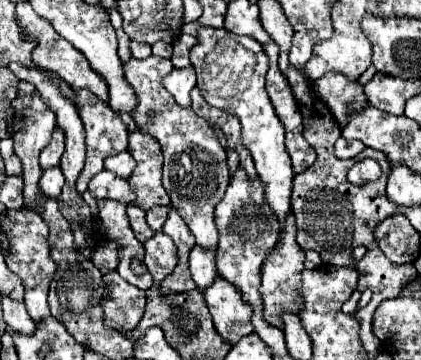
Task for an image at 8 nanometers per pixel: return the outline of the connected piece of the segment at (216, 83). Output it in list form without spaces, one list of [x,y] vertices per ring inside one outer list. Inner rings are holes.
[[[197,21],[185,23],[183,33],[197,37],[197,43],[191,49],[191,65],[197,71],[197,87],[205,101],[213,107],[219,107],[227,113],[233,113],[241,125],[241,141],[251,151],[255,169],[265,185],[265,197],[275,211],[279,223],[285,223],[285,215],[291,209],[291,187],[293,187],[293,169],[291,159],[285,149],[285,133],[283,123],[279,121],[269,95],[265,91],[265,73],[269,59],[261,49],[261,43],[251,37],[233,35],[227,29],[203,27]]]

